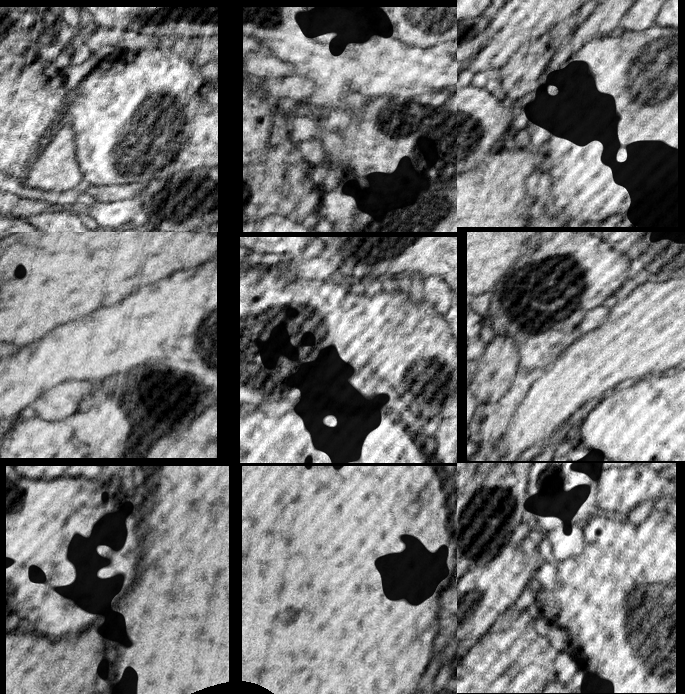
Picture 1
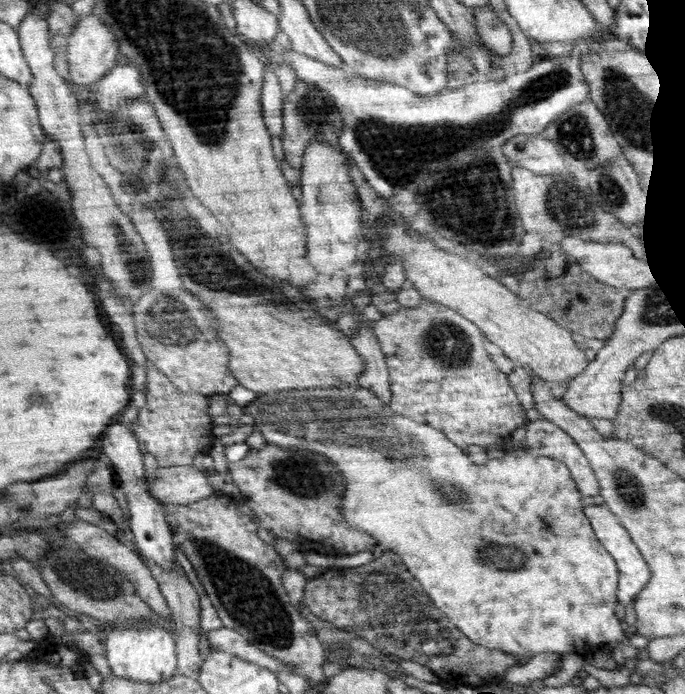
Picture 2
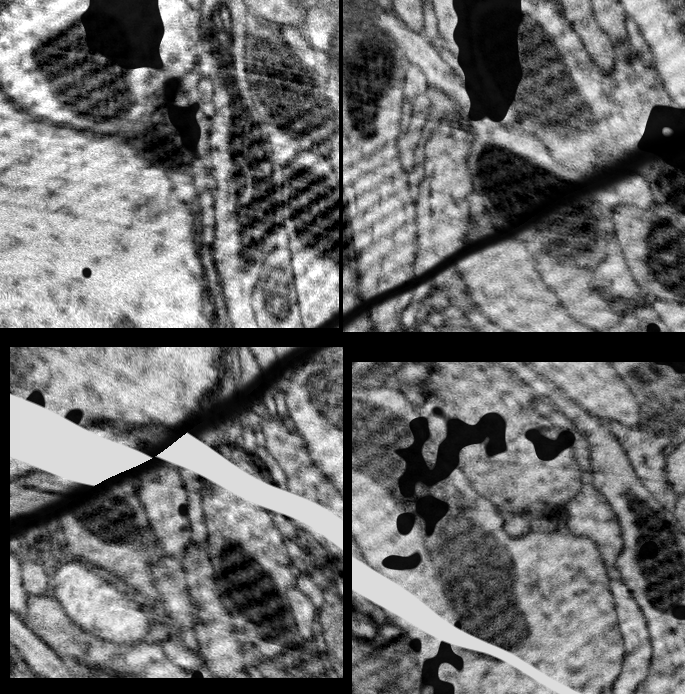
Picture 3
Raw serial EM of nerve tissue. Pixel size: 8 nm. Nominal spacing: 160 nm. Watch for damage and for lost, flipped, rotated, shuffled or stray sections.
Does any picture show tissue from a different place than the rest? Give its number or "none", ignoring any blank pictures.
none

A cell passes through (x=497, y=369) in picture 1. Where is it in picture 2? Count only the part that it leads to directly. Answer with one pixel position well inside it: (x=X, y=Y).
(x=186, y=485)

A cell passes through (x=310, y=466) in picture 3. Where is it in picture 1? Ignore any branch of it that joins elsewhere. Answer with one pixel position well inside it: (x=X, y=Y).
(x=566, y=275)

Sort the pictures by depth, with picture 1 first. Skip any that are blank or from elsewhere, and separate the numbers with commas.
1, 2, 3

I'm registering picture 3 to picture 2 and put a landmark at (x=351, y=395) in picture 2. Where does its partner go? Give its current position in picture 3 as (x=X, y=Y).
(x=391, y=420)

